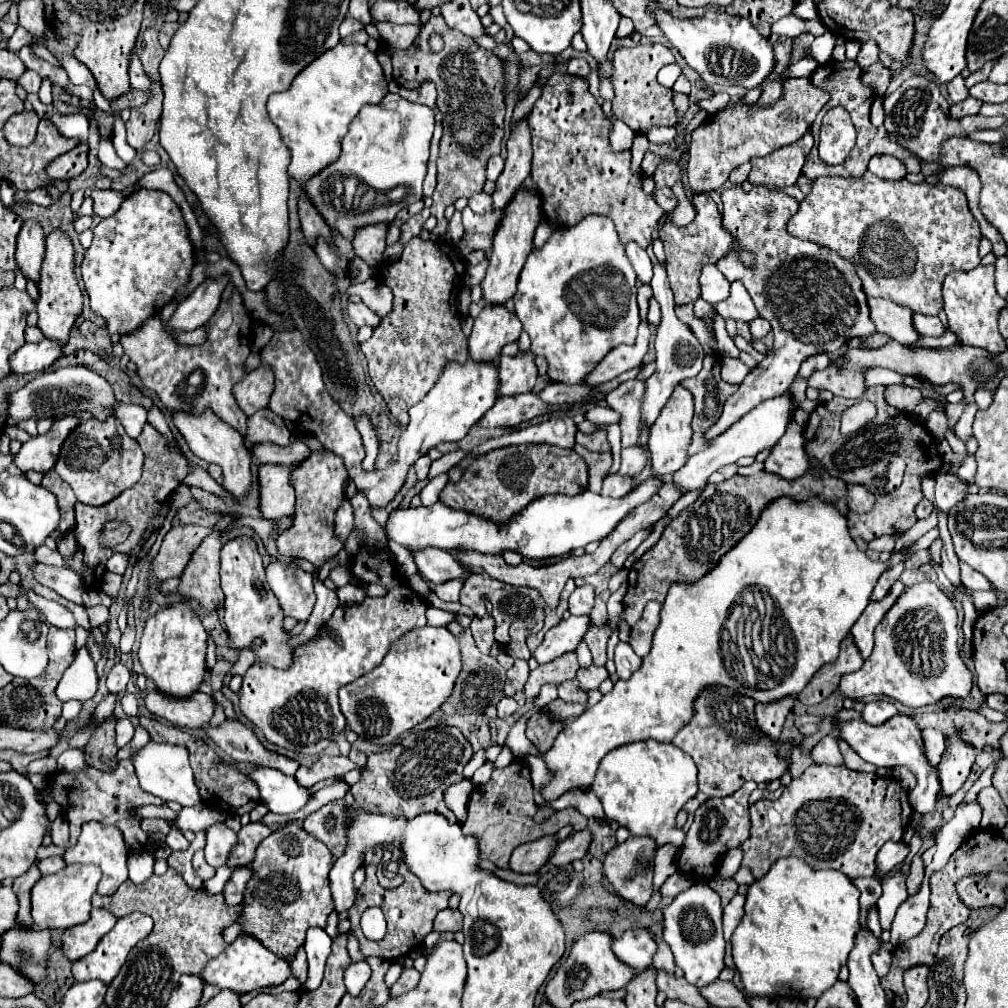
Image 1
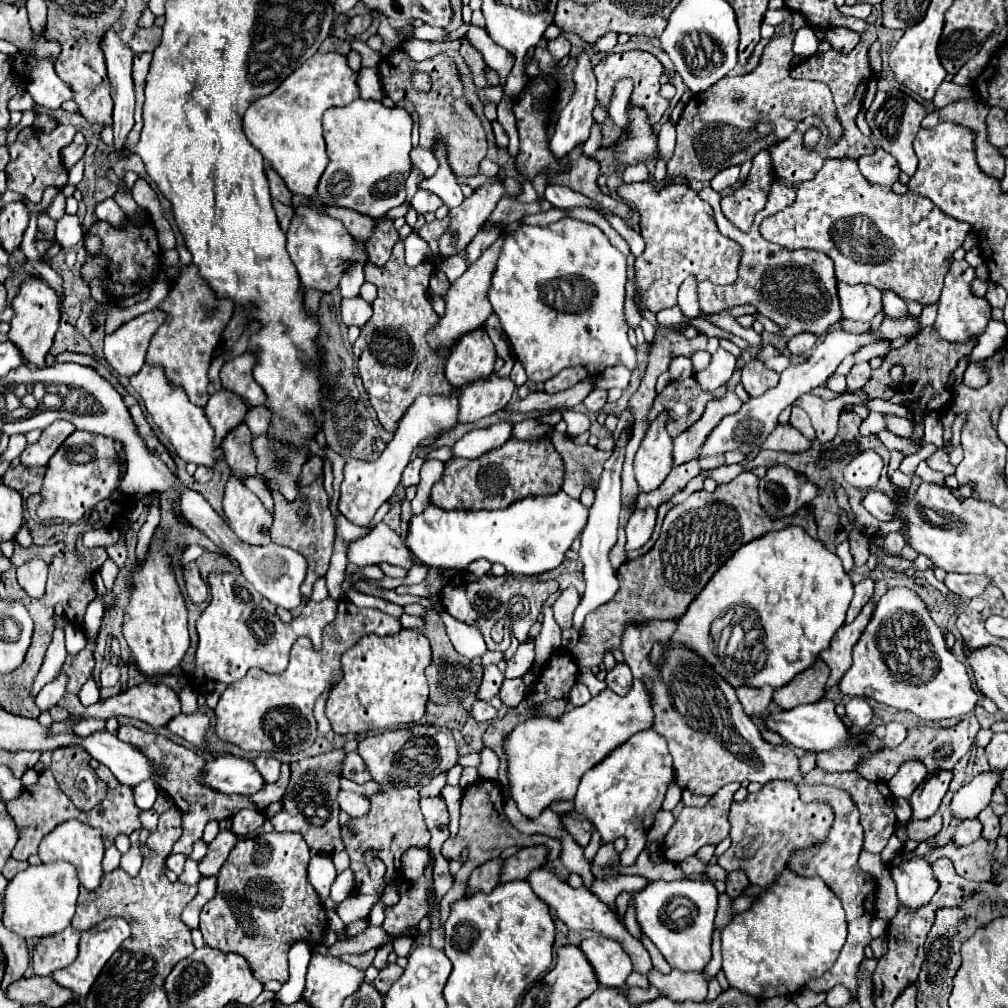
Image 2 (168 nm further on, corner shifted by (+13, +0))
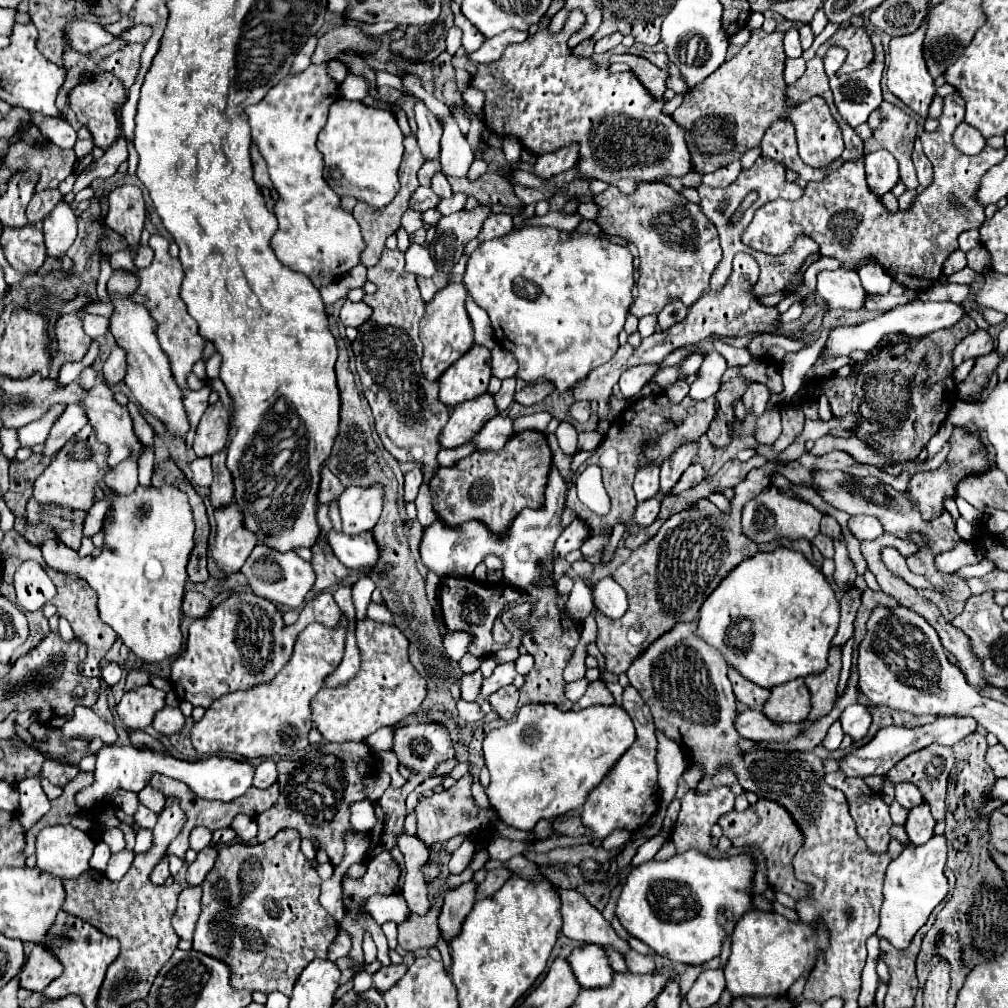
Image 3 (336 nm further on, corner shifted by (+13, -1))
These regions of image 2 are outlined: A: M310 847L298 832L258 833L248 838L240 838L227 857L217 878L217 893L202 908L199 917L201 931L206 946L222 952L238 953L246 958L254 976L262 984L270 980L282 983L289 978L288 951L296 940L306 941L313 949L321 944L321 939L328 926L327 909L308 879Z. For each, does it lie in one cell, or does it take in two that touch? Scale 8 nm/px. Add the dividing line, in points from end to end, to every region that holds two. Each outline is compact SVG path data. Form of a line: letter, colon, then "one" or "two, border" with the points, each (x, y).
A: one

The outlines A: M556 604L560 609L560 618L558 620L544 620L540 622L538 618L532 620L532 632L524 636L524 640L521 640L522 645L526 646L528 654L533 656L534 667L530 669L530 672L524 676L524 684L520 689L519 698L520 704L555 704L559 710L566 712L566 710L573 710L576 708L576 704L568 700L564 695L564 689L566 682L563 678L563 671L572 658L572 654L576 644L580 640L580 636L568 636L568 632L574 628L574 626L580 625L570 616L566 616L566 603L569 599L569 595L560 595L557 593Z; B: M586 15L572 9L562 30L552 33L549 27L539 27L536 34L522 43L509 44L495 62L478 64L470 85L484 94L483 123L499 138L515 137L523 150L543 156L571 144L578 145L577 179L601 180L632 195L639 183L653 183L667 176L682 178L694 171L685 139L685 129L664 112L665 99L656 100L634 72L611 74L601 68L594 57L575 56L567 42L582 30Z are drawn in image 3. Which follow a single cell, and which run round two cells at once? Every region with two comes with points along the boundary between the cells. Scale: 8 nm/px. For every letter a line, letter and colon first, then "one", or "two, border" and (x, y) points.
A: one
B: one

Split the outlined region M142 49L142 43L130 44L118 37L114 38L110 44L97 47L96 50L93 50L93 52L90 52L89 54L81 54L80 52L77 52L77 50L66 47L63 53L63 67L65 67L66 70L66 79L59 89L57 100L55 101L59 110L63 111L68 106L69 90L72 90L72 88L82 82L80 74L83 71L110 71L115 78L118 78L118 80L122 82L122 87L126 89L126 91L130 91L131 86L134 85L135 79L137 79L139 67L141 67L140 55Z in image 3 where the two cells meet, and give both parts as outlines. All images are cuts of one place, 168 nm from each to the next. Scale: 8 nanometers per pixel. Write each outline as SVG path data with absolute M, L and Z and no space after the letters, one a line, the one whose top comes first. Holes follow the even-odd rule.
M116 37L110 44L97 47L96 50L89 54L81 54L77 50L66 47L63 53L63 67L66 70L66 79L59 89L57 100L55 101L59 110L63 111L68 106L69 90L72 90L72 88L82 82L80 74L83 71L97 72L98 63L103 58L107 58L110 54L124 48L126 43L125 40Z
M126 43L126 46L121 50L117 50L110 56L107 56L107 58L103 58L98 63L97 72L110 71L115 78L122 82L122 87L126 91L130 91L135 79L137 79L139 67L141 67L140 55L142 49L142 43Z

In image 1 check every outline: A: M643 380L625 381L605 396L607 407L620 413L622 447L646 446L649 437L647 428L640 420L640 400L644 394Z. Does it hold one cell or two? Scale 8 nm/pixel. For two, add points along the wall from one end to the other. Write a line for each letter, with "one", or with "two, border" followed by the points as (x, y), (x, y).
A: one

